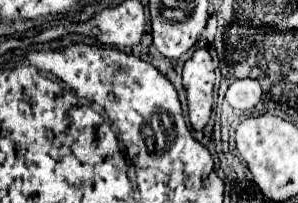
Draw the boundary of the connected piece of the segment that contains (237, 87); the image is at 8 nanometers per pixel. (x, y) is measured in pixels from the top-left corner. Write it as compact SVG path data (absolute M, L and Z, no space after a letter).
M235 80L227 90L227 102L237 110L251 110L261 100L261 86L257 80Z

